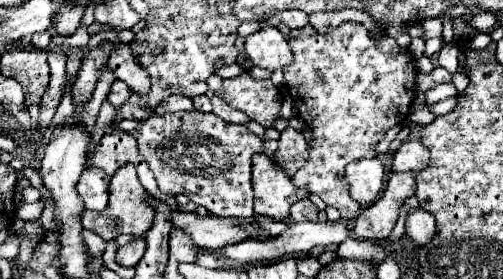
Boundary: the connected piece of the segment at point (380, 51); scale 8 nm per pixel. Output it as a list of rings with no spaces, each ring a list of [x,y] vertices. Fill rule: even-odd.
[[[345,22],[327,34],[287,36],[287,42],[295,58],[283,68],[285,86],[295,100],[297,114],[313,130],[309,160],[293,176],[293,184],[317,194],[327,206],[337,208],[345,220],[351,220],[361,206],[349,196],[345,166],[353,160],[375,158],[375,146],[385,138],[385,132],[407,120],[417,92],[413,56],[389,36],[383,42],[373,40],[357,22]]]

